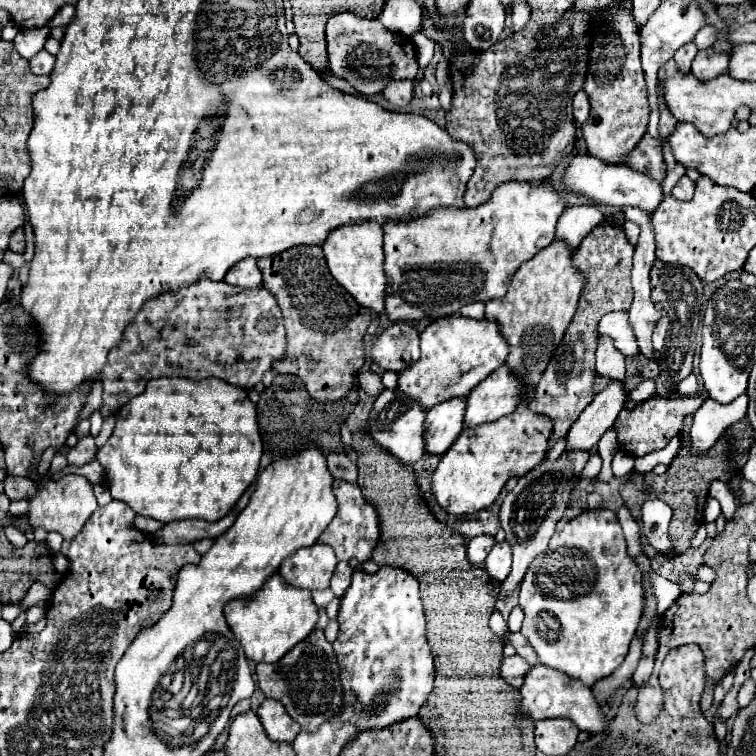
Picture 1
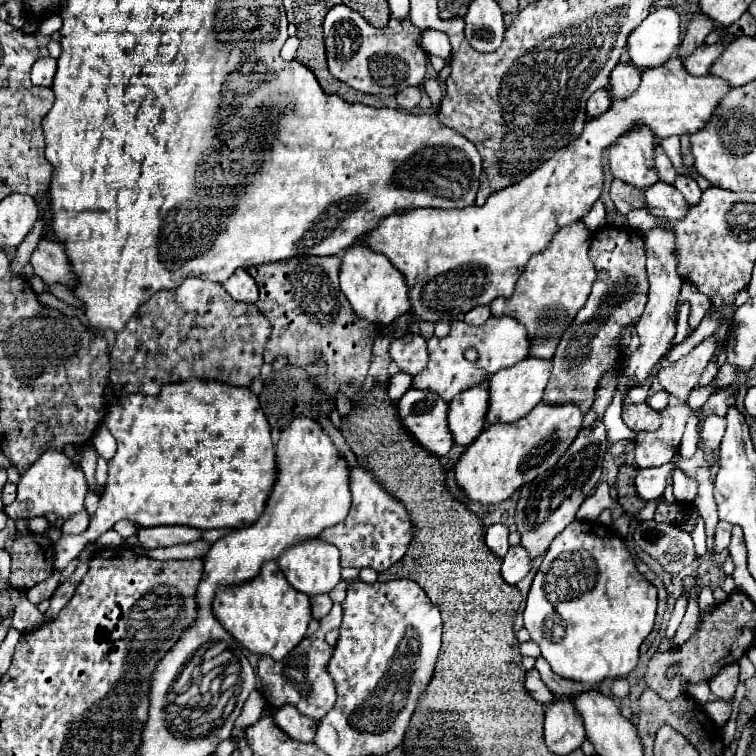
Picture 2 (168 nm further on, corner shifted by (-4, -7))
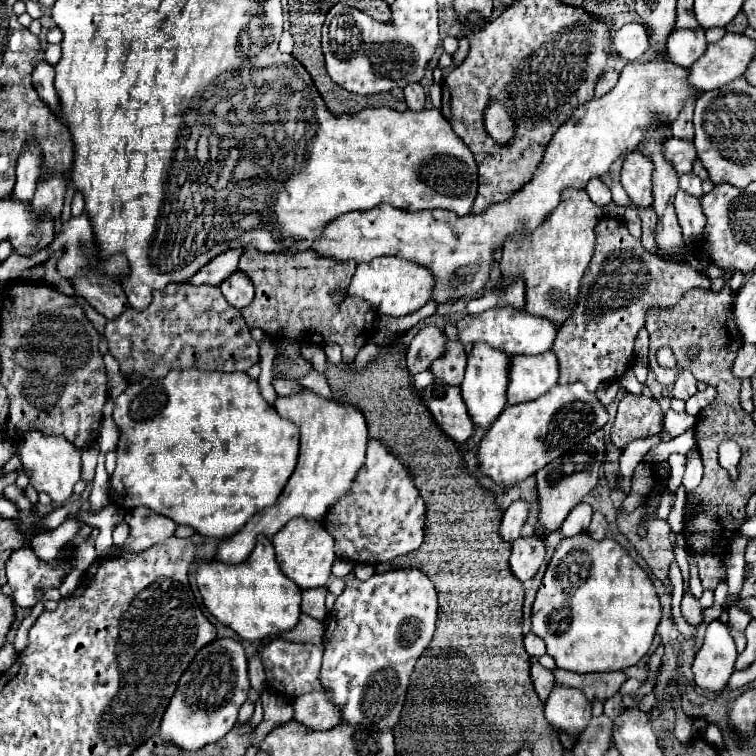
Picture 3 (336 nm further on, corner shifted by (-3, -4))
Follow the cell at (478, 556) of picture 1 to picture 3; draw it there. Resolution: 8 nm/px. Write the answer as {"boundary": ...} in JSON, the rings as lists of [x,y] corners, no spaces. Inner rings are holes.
{"boundary":[[[517,501],[513,503],[505,513],[503,513],[503,519],[501,519],[501,537],[511,543],[519,537],[521,533],[521,527],[527,519],[527,511],[529,511],[529,505],[523,503],[523,501]]]}

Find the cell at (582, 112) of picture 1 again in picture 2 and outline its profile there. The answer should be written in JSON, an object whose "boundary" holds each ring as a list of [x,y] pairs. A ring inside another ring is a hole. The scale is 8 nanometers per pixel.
{"boundary":[[[604,88],[604,90],[598,90],[598,92],[594,92],[590,98],[588,98],[588,106],[586,106],[586,112],[588,112],[588,116],[592,116],[592,114],[602,114],[608,106],[610,106],[610,94],[608,94],[610,90],[608,88]]]}

